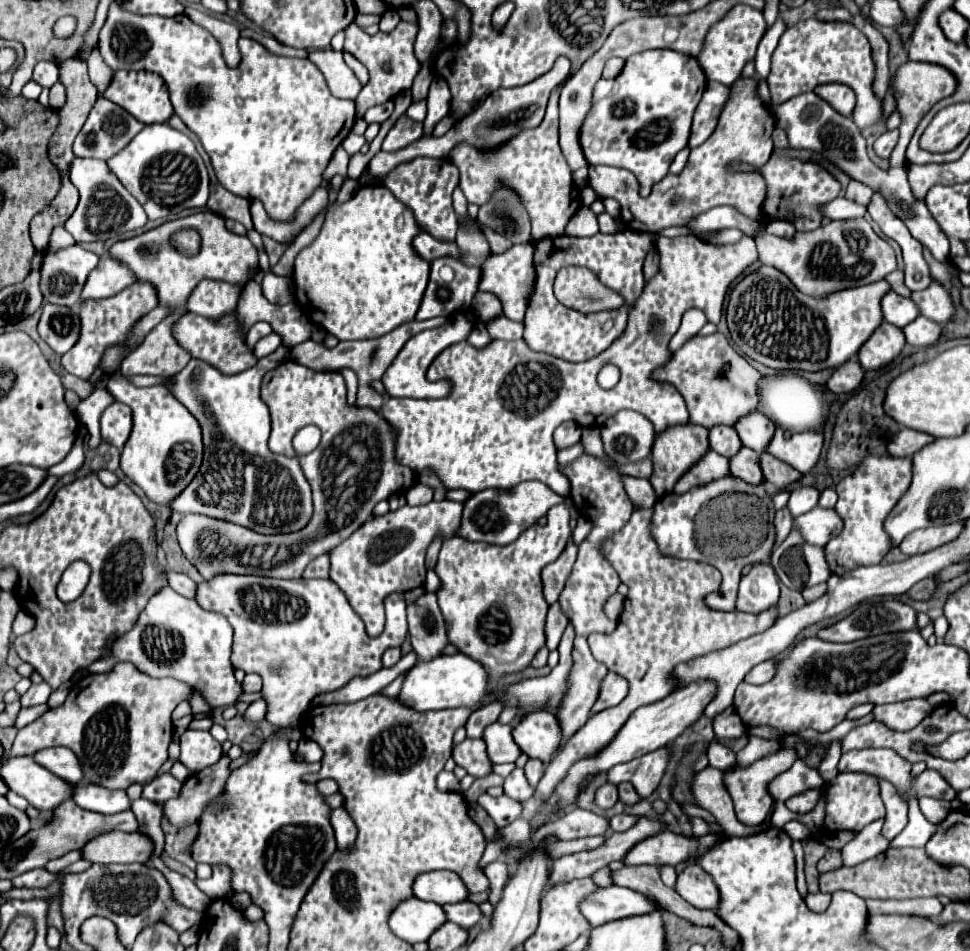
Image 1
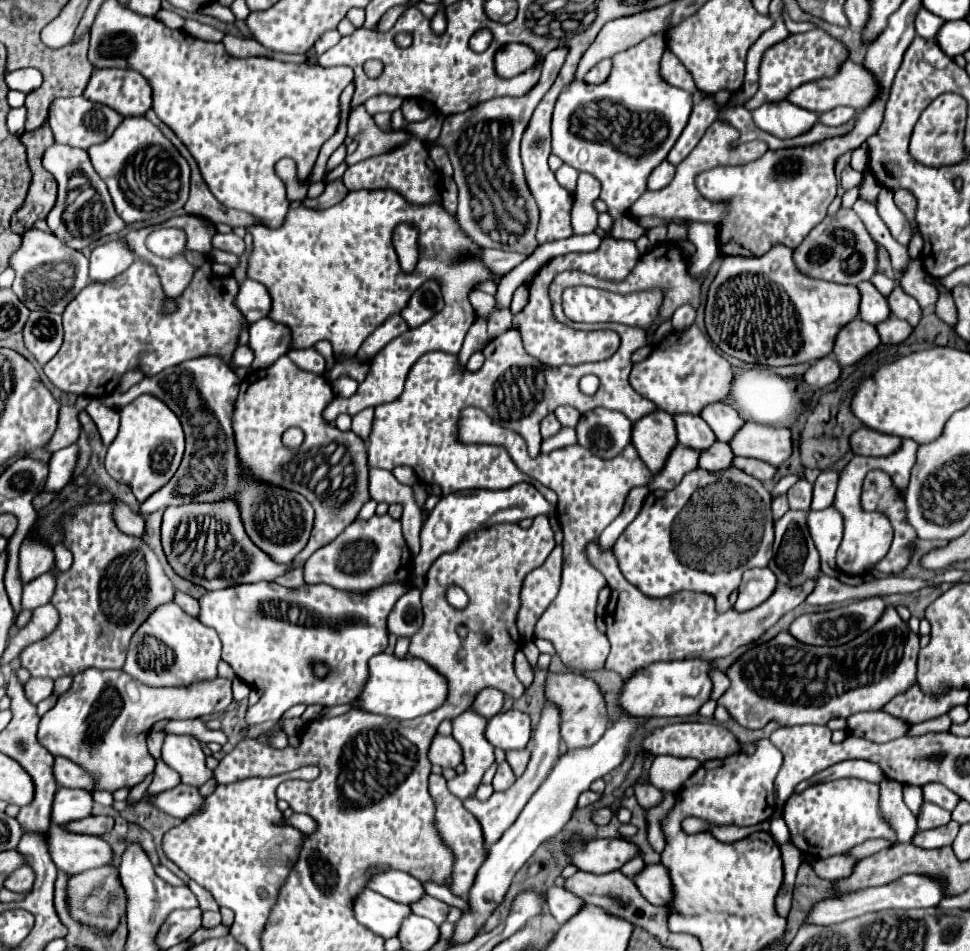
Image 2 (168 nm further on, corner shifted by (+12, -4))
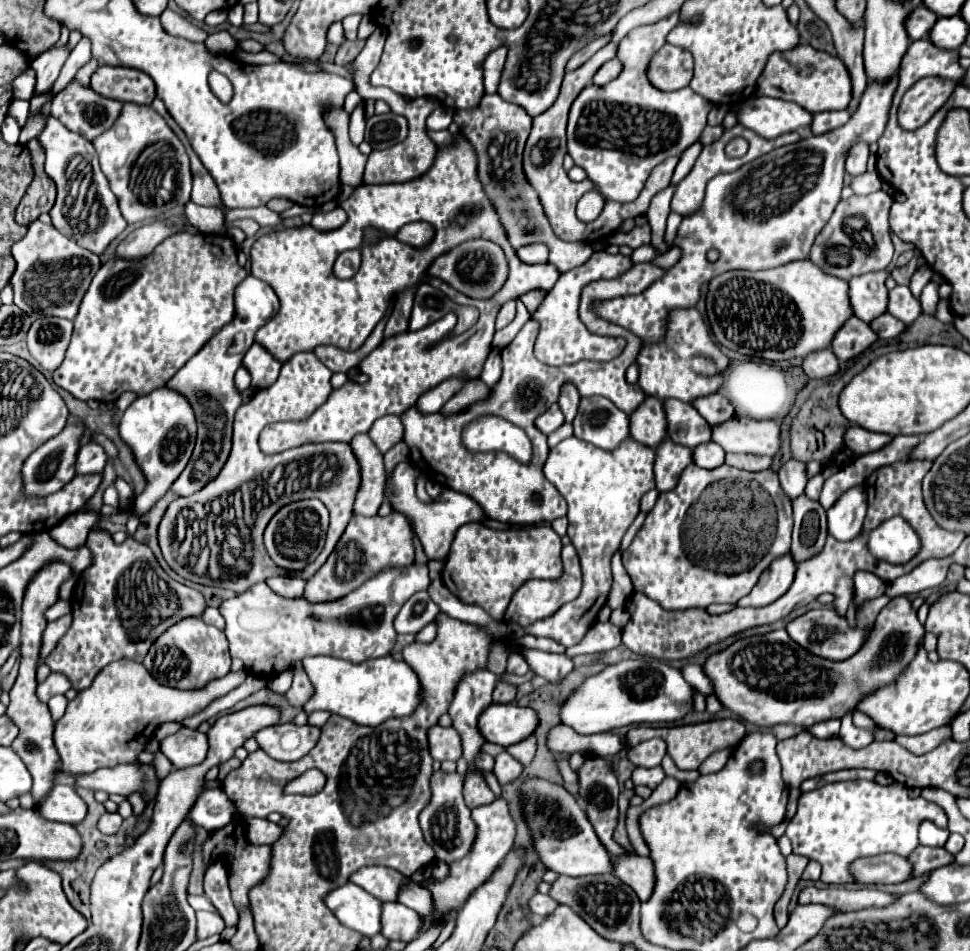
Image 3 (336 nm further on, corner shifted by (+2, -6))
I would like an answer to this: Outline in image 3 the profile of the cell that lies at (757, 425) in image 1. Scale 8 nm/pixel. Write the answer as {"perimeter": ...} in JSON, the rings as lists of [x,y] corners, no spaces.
{"perimeter":[[[720,394],[696,398],[696,400],[692,400],[692,406],[710,424],[718,424],[718,420],[728,420],[730,416],[734,416],[734,408],[730,408],[730,402]]]}

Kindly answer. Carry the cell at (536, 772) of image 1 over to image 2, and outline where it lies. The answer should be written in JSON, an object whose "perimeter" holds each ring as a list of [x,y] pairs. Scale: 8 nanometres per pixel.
{"perimeter":[[[514,750],[514,752],[506,752],[506,762],[510,764],[510,768],[514,770],[516,778],[520,778],[520,774],[526,770],[530,760],[530,752],[528,750]]]}

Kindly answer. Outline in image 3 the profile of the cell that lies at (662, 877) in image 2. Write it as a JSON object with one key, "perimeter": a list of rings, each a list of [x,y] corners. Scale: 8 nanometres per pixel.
{"perimeter":[[[634,852],[612,856],[612,874],[628,884],[642,902],[650,898],[654,890],[654,866],[650,858],[642,858]]]}

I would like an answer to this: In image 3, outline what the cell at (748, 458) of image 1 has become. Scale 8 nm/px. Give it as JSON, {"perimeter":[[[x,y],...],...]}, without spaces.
{"perimeter":[[[706,442],[706,444],[698,444],[692,450],[692,460],[696,466],[712,470],[712,468],[718,468],[724,464],[724,454],[726,452],[722,452],[722,448],[718,448],[718,444]]]}

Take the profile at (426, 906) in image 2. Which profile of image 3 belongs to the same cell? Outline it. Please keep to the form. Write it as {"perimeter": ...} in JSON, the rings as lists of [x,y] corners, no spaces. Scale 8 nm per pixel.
{"perimeter":[[[408,880],[406,884],[402,884],[400,892],[398,892],[398,902],[412,908],[418,914],[430,914],[432,912],[432,896],[430,892],[426,892],[426,888],[422,888],[420,884]]]}

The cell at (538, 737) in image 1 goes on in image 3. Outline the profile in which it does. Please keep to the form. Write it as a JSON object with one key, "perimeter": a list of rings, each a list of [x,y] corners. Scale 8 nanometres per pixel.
{"perimeter":[[[492,702],[478,716],[478,730],[486,738],[486,742],[494,742],[500,746],[510,746],[518,740],[524,740],[534,732],[534,724],[538,724],[534,712],[530,708],[510,704]]]}

